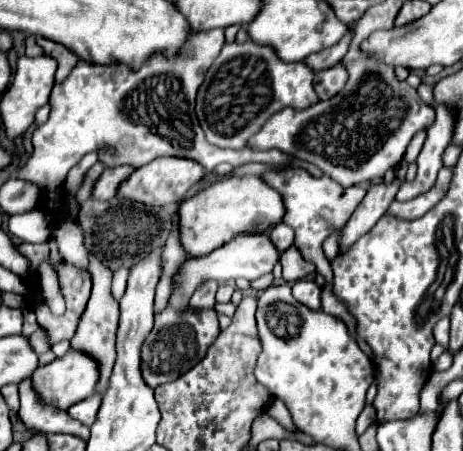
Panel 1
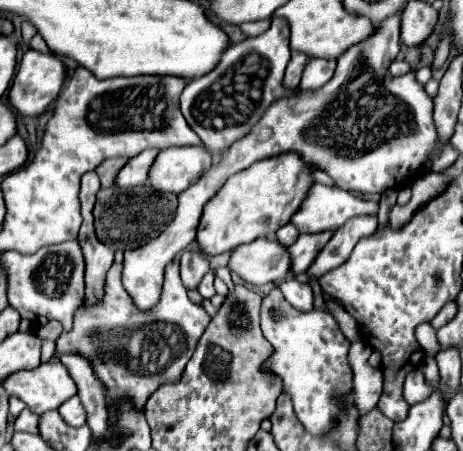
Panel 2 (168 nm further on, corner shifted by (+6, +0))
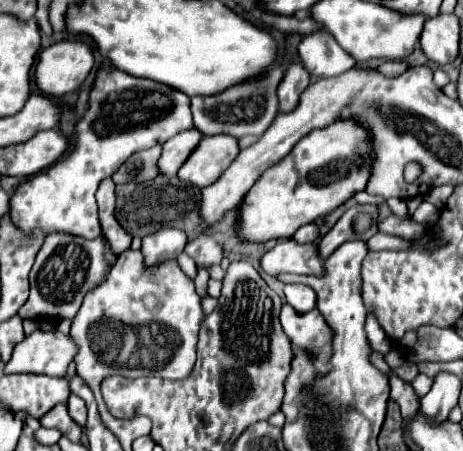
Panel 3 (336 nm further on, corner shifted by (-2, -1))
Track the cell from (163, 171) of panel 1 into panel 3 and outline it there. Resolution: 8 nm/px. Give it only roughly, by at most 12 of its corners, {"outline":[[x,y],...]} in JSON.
{"outline":[[204,136],[178,178],[212,184],[238,154],[232,136]]}

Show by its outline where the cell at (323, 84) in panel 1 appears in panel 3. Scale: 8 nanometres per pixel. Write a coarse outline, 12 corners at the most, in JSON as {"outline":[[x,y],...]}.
{"outline":[[328,32],[298,44],[306,70],[316,78],[344,74],[356,64]]}

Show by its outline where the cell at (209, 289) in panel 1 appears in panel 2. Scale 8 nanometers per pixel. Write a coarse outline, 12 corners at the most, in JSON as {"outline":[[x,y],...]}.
{"outline":[[184,251],[180,277],[186,289],[196,289],[210,271],[202,251]]}

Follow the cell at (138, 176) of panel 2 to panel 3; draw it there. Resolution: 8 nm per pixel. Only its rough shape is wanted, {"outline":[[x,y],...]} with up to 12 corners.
{"outline":[[180,132],[162,144],[160,176],[176,176],[202,132]]}

